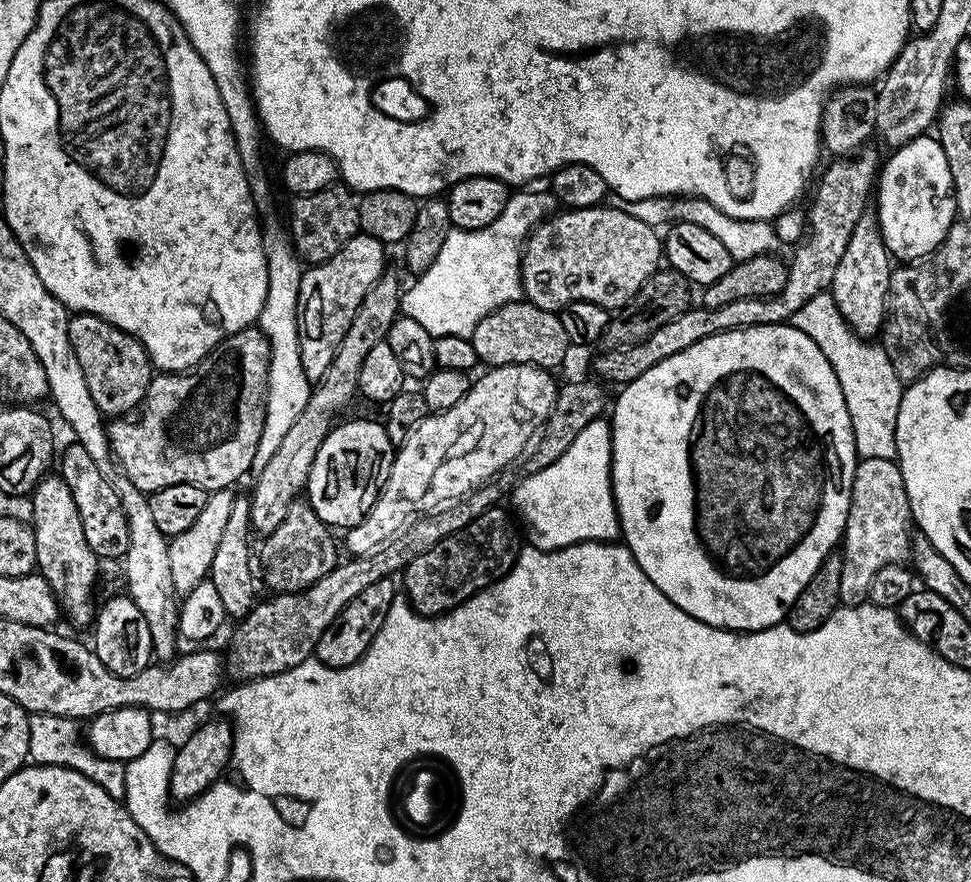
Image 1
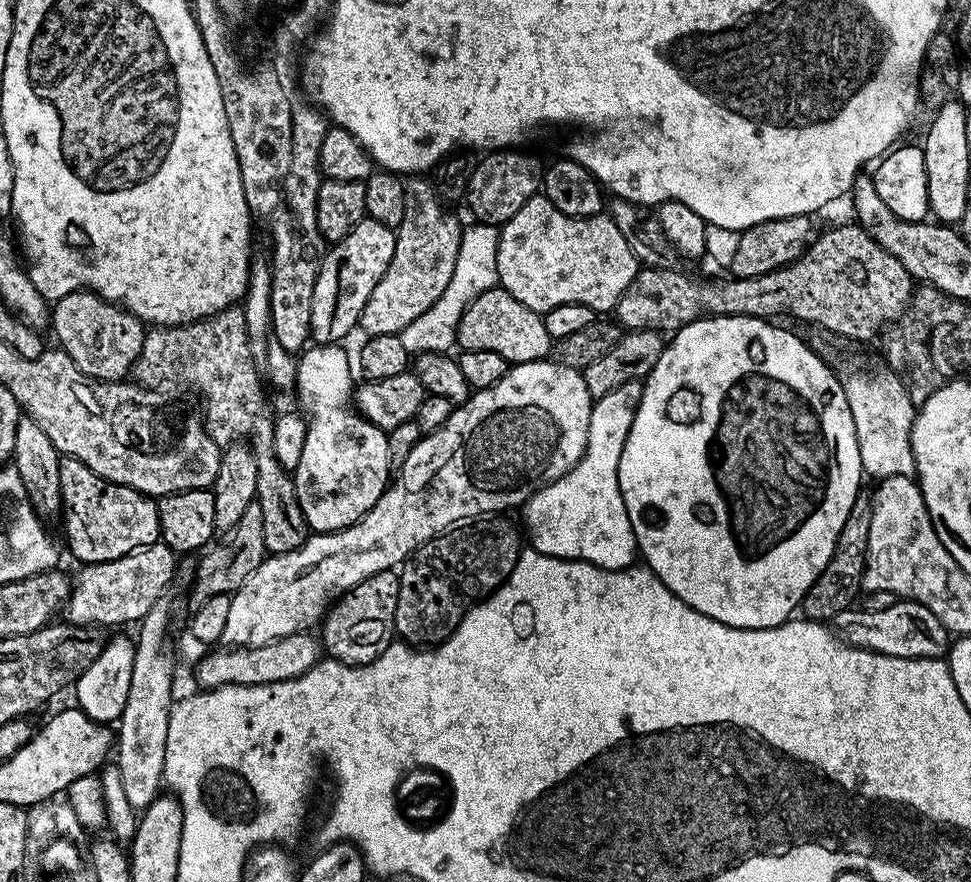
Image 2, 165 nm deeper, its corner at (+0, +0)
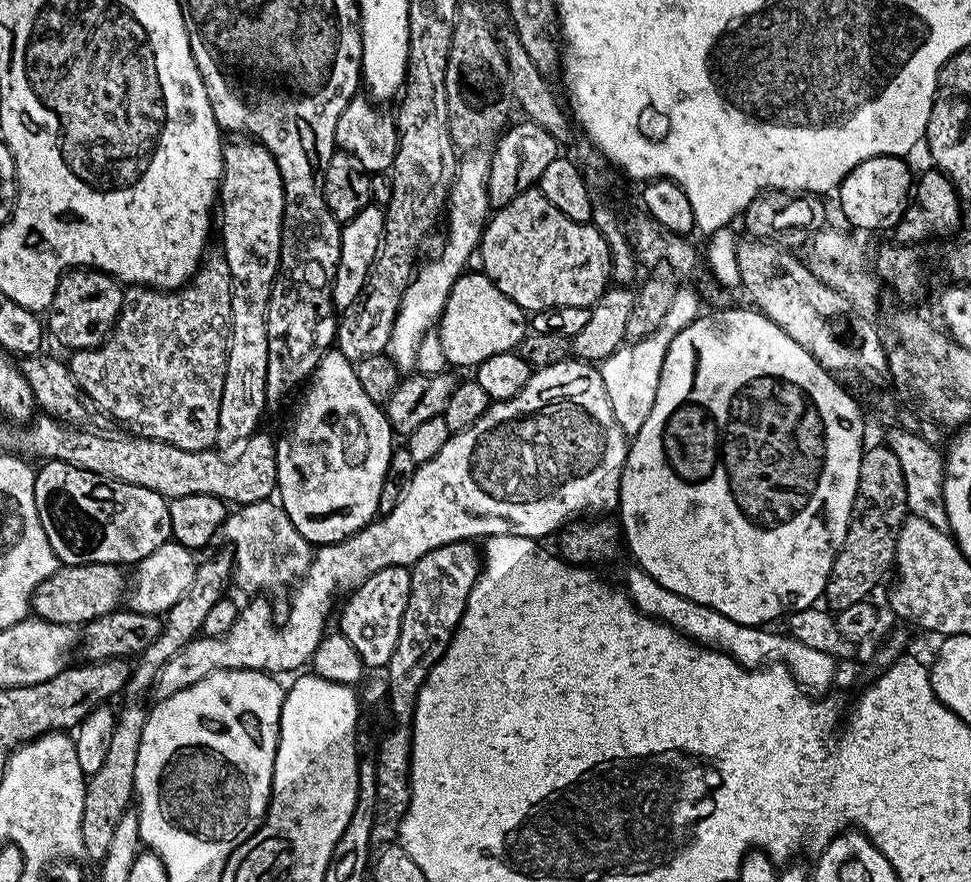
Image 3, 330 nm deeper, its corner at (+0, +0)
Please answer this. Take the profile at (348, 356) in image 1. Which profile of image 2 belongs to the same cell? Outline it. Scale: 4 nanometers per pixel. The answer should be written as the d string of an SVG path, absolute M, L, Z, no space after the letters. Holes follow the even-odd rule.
M259 502L246 506L242 518L238 518L238 526L234 526L221 540L224 540L221 544L213 543L199 557L201 560L196 568L196 581L192 584L193 605L236 592L242 582L246 582L246 578L250 578L250 574L254 574L254 570L258 570L258 566L266 559L266 538L262 538L262 506Z

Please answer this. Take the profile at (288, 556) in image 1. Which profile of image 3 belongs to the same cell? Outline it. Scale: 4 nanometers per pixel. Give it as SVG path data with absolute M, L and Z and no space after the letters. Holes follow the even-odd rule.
M222 254L205 255L200 261L200 269L193 274L191 280L183 288L161 290L159 288L145 288L143 286L128 286L124 288L124 301L116 319L116 325L107 340L97 348L81 348L67 357L66 363L74 382L80 387L81 393L93 405L97 404L104 412L109 412L116 420L129 424L133 433L147 436L149 440L161 440L167 444L178 446L182 450L207 452L217 443L218 434L218 406L222 406L222 382L226 382L226 354L228 353L228 327L230 326L230 294L232 293L232 279L230 266Z

